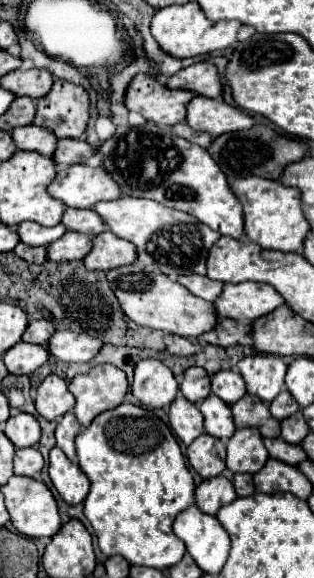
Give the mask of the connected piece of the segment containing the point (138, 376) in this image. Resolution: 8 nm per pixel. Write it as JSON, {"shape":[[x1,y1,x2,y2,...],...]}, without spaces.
{"shape":[[141,359,135,365,135,381,131,385,133,395,143,407,159,409,169,405,177,395,177,381,169,367,157,359]]}

